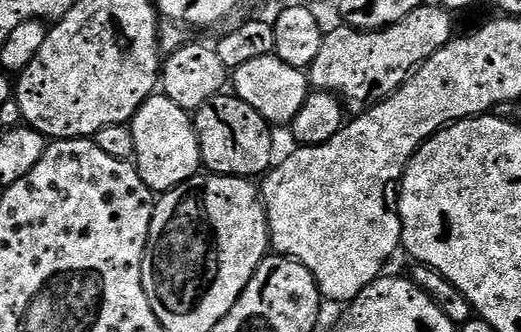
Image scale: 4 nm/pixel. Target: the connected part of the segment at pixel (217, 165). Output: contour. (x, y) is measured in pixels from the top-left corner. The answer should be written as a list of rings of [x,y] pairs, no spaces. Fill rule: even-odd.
[[[235,95],[211,97],[202,108],[195,110],[194,124],[200,144],[200,159],[209,174],[256,179],[273,168],[273,126],[242,98]]]

